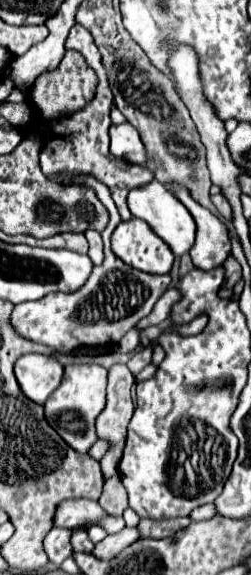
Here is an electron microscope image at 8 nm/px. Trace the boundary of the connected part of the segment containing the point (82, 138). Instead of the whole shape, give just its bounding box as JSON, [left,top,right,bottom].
[34,23,154,221]

